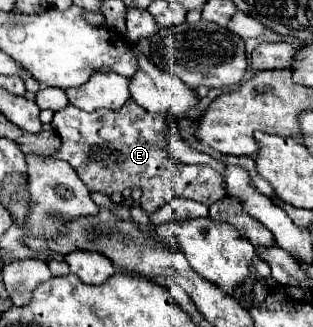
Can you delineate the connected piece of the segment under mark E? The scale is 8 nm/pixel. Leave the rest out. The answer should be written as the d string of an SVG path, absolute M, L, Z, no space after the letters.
M128 99L128 103L124 103L124 107L118 111L100 109L100 111L86 113L86 111L80 111L78 107L66 105L64 109L54 113L52 129L56 129L56 133L62 139L62 147L54 153L54 157L68 161L72 165L72 169L76 171L76 175L82 179L82 183L90 191L100 191L104 195L110 195L110 193L124 193L130 189L140 189L142 191L140 207L148 213L154 213L156 209L160 209L174 197L212 197L212 199L198 199L204 205L212 205L226 195L220 189L214 191L214 183L208 185L208 177L204 177L204 181L202 181L204 185L194 185L194 183L200 183L200 181L194 181L194 169L200 169L200 167L184 165L170 155L170 151L166 147L166 139L168 139L166 119L160 115L148 113L144 107L136 105L132 99Z

